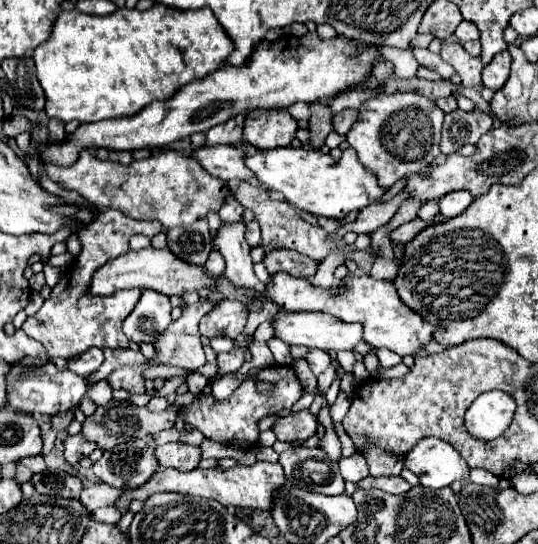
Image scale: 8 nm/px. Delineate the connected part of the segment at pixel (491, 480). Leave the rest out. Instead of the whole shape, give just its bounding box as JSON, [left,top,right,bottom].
[471,469,499,487]

